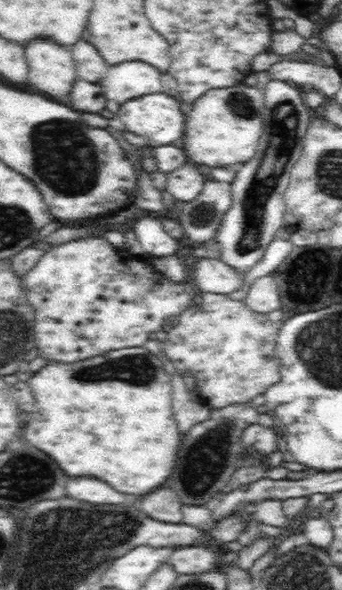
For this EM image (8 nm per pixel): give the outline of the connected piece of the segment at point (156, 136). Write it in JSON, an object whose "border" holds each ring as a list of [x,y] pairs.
{"border":[[[163,92],[129,100],[128,103],[119,106],[116,115],[124,122],[127,134],[146,139],[152,147],[172,145],[176,140],[183,138],[185,133],[186,117],[181,109],[180,101]]]}

